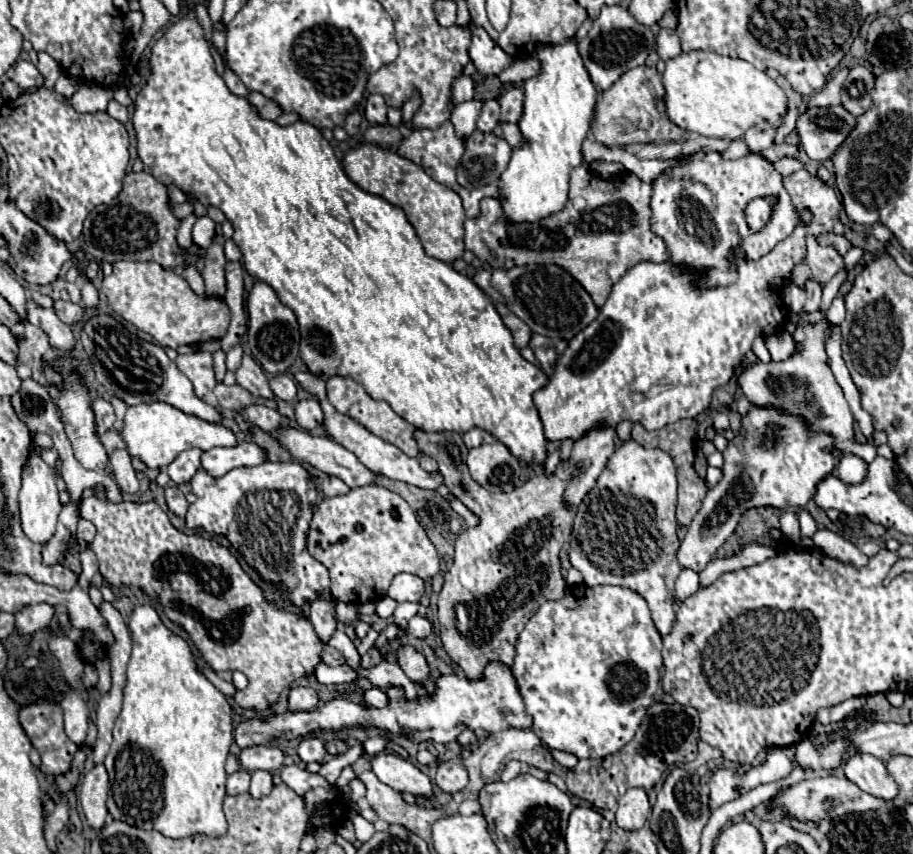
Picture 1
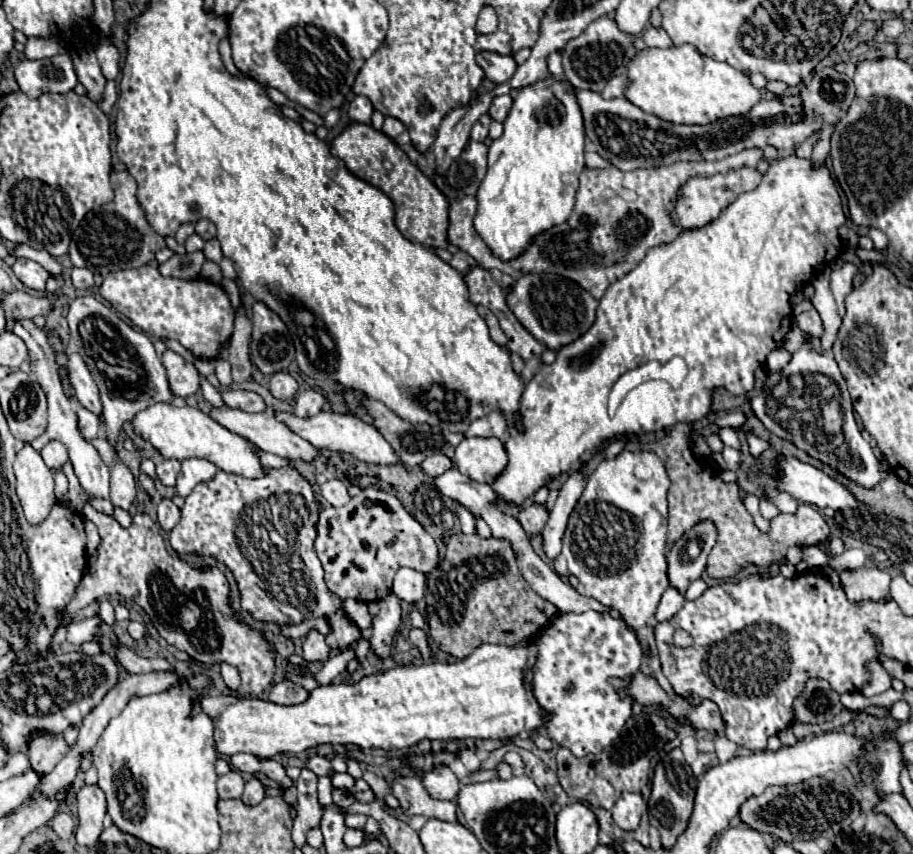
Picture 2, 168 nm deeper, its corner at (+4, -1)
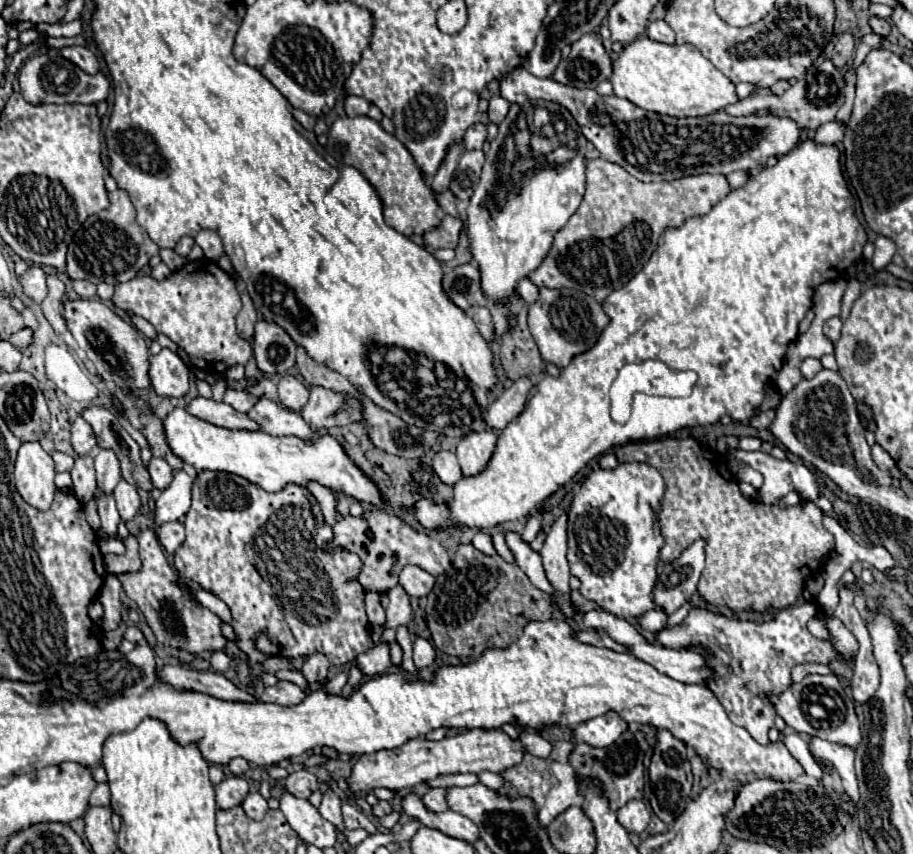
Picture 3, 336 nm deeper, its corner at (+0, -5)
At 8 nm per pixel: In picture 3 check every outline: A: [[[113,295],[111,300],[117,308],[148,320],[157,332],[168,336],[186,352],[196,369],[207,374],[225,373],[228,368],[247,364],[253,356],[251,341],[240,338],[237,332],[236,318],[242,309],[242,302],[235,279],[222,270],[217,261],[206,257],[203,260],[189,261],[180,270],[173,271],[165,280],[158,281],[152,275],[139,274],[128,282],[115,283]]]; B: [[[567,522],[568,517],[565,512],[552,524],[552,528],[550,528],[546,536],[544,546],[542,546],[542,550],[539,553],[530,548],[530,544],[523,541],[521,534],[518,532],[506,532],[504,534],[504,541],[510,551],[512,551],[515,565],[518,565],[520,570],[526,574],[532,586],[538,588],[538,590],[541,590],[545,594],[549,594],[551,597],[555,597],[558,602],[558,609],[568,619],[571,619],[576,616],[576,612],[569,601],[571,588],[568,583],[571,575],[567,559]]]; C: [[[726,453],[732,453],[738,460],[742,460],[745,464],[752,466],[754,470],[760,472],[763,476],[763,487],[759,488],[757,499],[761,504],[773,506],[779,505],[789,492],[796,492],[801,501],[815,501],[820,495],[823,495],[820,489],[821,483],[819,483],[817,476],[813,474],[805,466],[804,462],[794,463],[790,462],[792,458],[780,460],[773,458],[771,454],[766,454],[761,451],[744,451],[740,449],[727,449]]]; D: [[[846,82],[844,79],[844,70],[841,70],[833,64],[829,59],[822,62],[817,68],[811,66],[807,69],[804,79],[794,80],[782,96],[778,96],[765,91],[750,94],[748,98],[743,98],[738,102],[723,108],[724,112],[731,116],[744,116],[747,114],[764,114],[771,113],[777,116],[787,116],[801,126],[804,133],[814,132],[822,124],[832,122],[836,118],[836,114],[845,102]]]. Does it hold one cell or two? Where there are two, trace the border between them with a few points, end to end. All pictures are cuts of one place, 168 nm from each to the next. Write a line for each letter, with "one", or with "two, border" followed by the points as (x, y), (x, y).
A: one
B: two, border (539, 553), (545, 576), (553, 587), (555, 596)
C: one
D: one

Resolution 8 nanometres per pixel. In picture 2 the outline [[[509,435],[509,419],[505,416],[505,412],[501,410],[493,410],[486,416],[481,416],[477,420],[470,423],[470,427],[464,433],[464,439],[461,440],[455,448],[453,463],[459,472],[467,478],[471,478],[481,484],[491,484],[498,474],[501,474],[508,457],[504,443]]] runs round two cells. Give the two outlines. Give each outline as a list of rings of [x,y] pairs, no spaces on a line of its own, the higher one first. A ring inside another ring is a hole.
[[[493,410],[486,416],[481,416],[481,418],[474,420],[464,433],[464,437],[495,437],[499,438],[503,443],[506,442],[508,435],[509,419],[505,416],[505,412],[501,410]]]
[[[473,436],[458,443],[453,463],[467,478],[489,485],[506,468],[508,457],[499,438]]]

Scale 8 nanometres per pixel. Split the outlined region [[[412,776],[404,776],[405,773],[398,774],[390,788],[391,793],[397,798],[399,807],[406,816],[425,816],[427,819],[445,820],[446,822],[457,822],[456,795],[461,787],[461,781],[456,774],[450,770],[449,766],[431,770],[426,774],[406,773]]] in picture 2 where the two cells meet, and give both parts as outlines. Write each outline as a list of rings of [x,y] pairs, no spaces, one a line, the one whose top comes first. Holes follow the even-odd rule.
[[[449,766],[431,770],[421,775],[421,780],[426,788],[426,793],[435,800],[455,801],[461,787],[461,781]]]
[[[406,773],[412,776],[398,774],[390,788],[397,798],[399,807],[406,816],[425,816],[427,819],[457,822],[457,803],[455,801],[435,800],[426,793],[421,774]]]

